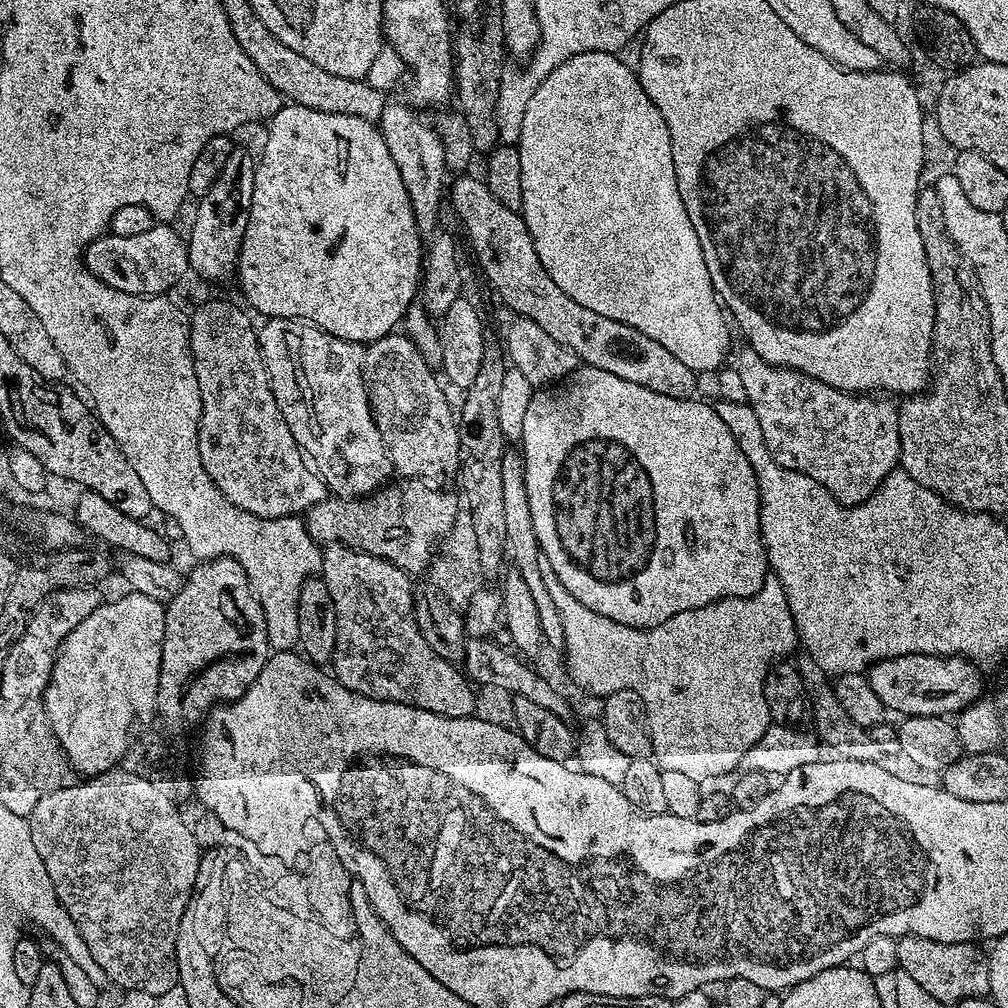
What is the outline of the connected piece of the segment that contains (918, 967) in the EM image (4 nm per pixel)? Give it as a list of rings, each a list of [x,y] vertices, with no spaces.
[[[901,936],[896,940],[898,965],[903,975],[914,978],[922,987],[945,1002],[987,997],[991,990],[989,957],[980,953],[975,943],[934,942],[921,936]]]

